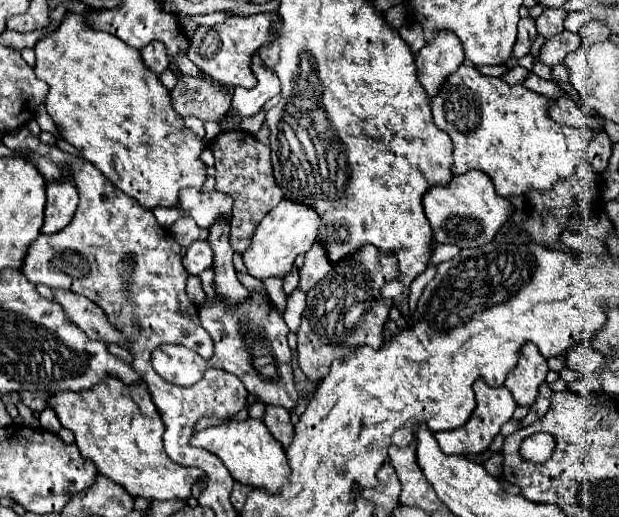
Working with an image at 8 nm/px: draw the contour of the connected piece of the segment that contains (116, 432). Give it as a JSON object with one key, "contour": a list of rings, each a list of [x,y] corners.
{"contour":[[[106,379],[88,391],[54,393],[48,405],[56,411],[60,425],[74,433],[80,455],[92,459],[100,475],[124,487],[132,497],[144,497],[148,501],[186,501],[190,497],[192,483],[202,471],[182,467],[166,455],[162,445],[164,423],[144,383],[126,387],[118,379]]]}

